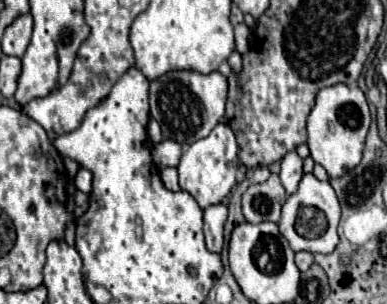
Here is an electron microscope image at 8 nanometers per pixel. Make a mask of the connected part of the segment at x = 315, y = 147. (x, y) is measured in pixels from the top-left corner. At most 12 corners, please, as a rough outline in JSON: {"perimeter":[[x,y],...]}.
{"perimeter":[[357,86],[323,88],[307,120],[331,178],[361,162],[369,106]]}

